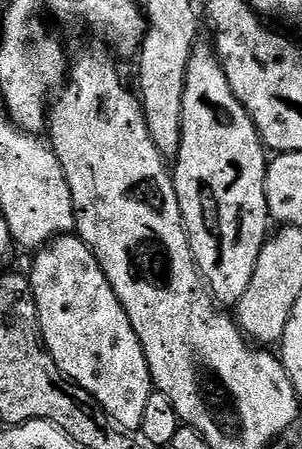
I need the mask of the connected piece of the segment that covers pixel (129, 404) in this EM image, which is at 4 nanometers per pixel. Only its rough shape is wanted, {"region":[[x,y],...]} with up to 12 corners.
{"region":[[55,236],[28,270],[56,367],[119,429],[156,392],[96,255]]}

